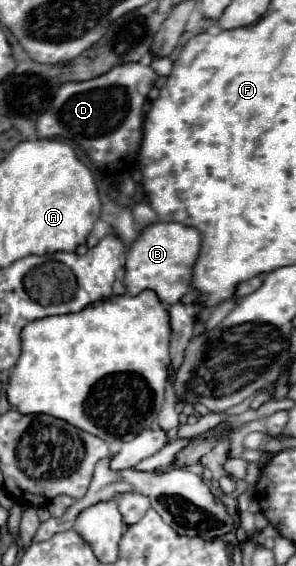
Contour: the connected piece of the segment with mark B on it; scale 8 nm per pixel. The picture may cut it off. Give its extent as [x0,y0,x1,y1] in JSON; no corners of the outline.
[125,222,201,304]

